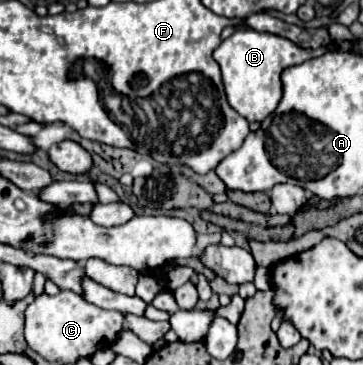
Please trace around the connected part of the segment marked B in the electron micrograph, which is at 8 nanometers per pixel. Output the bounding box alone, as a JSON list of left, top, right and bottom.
[213,29,307,123]

